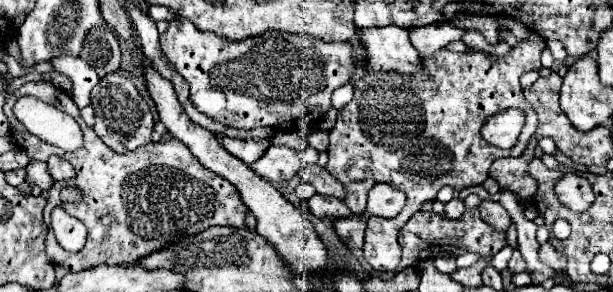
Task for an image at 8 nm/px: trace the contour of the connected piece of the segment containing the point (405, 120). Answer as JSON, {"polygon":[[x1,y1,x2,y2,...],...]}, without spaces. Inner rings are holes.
{"polygon":[[530,32,530,38,532,38,532,40,520,42,516,48,510,50,508,56,500,58,498,62,492,62,492,60,488,58,488,54,484,54,484,52,458,54,458,52,450,52,448,48,440,48,438,52,434,52,434,54,430,54,430,56,422,56,422,72,420,72,420,74,406,74,406,76,402,76,402,74,398,74,398,72,368,72,366,76,362,76,362,78,354,84,354,98,352,98,342,110,338,110,336,124,334,124,334,128,330,130,330,146,328,146,328,158,330,158,330,160,328,160,326,170,328,170,340,184,344,184,344,188,346,188,346,200,344,200,344,202,346,202,348,208,352,208,352,212,358,214,358,216,364,214,368,190,370,190,374,184,378,184,378,182,386,182,386,184,390,184,390,186,394,186,394,188,398,188,398,190,402,190,402,192,406,194,406,206,402,208,402,212,400,212,396,218,384,220,384,218,370,216,368,222,366,222,364,258,366,258,366,262,368,262,374,270,378,270,378,272,392,272,392,270,396,270,396,266,398,266,398,262,400,262,398,232,400,232,402,226,408,222,408,218,410,218,412,214,416,214,416,212,422,208,424,202,436,200,436,194,438,194,438,190,440,190,442,186,452,186,452,188,456,188,456,190,464,190,464,188,468,188,468,186,482,184,482,182,488,178,488,168,490,168,490,164,492,164,496,158,500,158,500,156,520,156,520,154,524,152,526,142,518,144,514,150,500,150,500,148,494,148,494,146,486,144,486,140,484,140,482,134,480,134,480,128,484,126,484,122,486,122,490,116,494,116,494,114,498,114,498,112,502,112,502,110,508,110,508,108,520,108,520,110,524,110,526,106,530,106,530,104,524,100,524,96,522,96,520,76,522,76,524,72,530,72,530,70,540,70,540,52,542,52,542,48,544,48,544,40,542,40,540,36,536,36,534,32]]}

